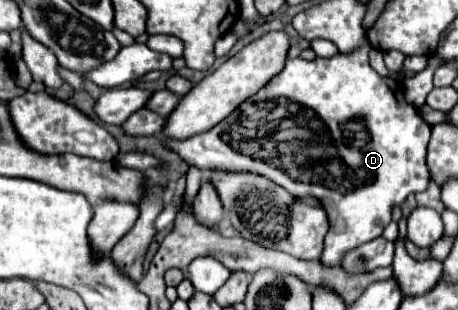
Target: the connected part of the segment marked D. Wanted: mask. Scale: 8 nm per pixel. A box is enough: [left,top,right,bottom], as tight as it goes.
[162,37,430,267]

